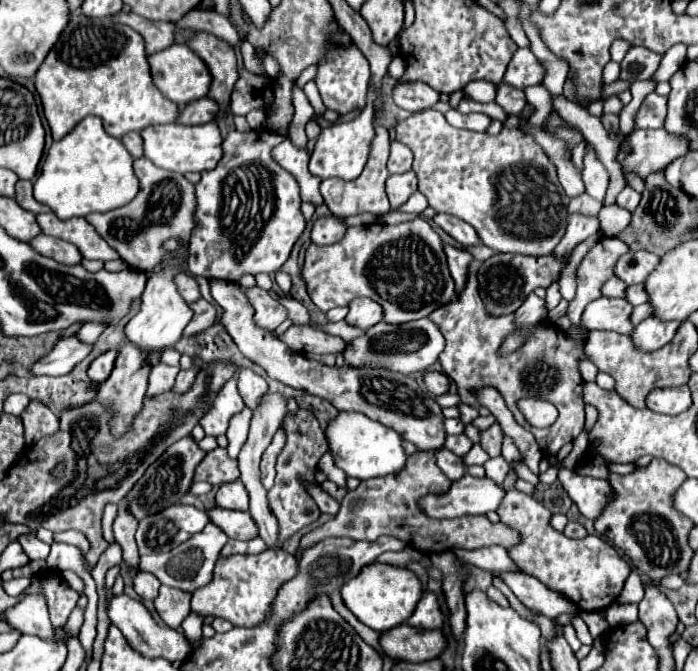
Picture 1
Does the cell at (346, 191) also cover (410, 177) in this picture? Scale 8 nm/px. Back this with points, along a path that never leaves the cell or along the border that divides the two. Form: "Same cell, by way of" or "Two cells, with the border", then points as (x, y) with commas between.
Two cells, with the border (391, 175), (386, 180), (385, 183), (385, 191), (390, 203), (391, 210)

